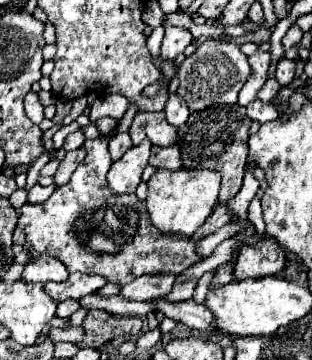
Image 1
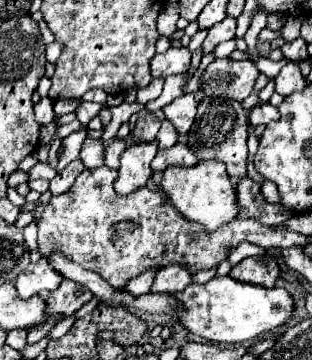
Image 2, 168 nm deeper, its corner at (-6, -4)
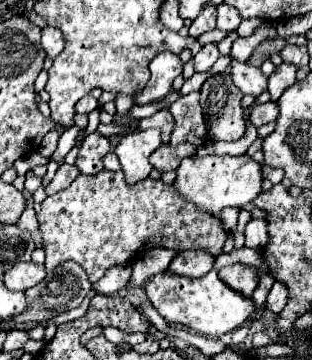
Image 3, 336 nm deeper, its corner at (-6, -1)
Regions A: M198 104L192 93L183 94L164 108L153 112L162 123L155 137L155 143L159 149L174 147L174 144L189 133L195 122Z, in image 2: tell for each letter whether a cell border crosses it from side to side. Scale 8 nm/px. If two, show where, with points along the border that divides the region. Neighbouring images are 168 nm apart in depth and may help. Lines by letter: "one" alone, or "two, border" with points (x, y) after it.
A: two, border (161, 109), (171, 124), (180, 138)

